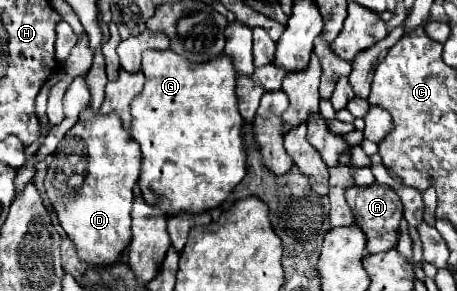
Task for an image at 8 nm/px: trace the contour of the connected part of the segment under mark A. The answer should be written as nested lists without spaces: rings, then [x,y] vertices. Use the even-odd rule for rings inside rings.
[[[370,184],[370,186],[350,186],[346,190],[346,198],[356,216],[356,224],[366,234],[368,252],[376,254],[392,250],[398,244],[398,226],[402,222],[402,210],[404,210],[404,204],[398,198],[398,194],[386,184]]]

